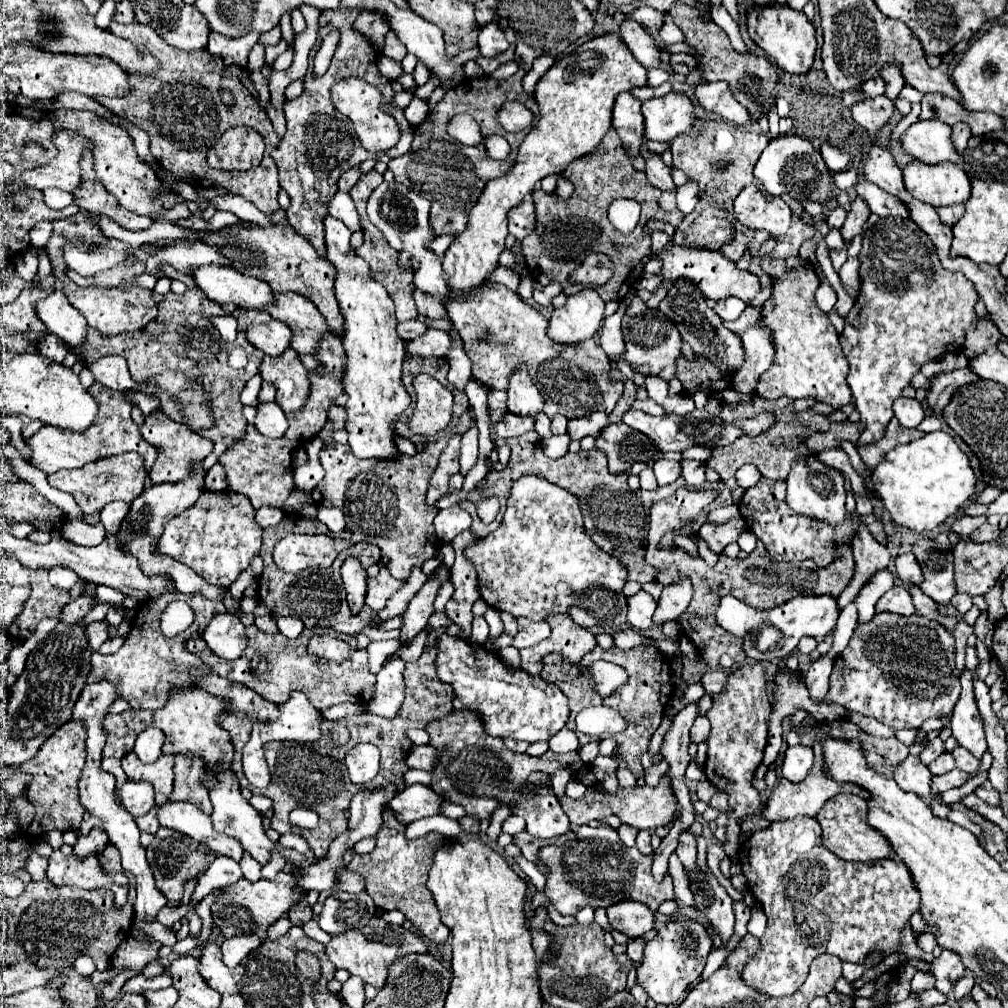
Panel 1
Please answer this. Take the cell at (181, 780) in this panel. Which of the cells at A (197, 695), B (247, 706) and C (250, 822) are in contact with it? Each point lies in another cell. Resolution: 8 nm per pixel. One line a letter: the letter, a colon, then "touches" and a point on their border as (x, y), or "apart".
A: touches (193, 753)
B: apart
C: touches (210, 802)

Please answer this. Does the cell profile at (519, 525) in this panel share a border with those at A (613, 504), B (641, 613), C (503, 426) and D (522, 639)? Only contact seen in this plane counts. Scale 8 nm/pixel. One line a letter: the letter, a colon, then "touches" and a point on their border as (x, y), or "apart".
A: touches (581, 515)
B: touches (626, 610)
C: apart
D: touches (531, 619)

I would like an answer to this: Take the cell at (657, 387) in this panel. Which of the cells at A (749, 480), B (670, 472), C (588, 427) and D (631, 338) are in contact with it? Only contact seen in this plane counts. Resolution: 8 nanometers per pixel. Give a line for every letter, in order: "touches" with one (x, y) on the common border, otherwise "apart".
A: apart
B: apart
C: apart
D: touches (657, 377)

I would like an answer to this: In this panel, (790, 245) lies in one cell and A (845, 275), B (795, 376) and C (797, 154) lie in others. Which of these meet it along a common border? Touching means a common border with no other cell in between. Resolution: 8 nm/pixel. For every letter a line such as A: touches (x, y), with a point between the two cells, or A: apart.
A: apart
B: touches (780, 257)
C: touches (791, 196)

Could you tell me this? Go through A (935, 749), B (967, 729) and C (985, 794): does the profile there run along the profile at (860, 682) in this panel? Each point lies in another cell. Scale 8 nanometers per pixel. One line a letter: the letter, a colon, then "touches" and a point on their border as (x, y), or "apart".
A: apart
B: touches (958, 694)
C: apart

